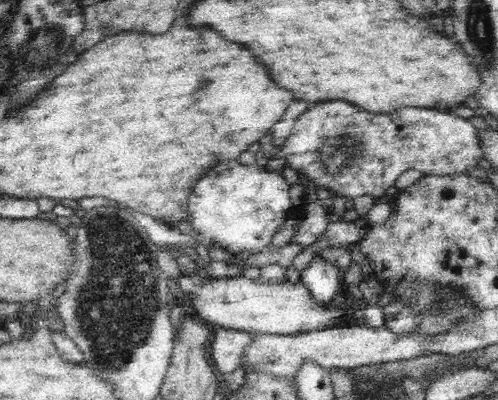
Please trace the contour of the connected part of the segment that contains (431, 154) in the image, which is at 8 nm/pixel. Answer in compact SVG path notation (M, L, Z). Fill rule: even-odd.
M325 102L325 104L317 104L313 108L309 108L305 111L305 114L294 122L292 126L292 133L287 137L284 145L282 146L282 153L280 158L283 158L287 164L297 171L302 171L309 180L313 181L317 187L330 188L333 196L345 196L349 199L354 199L359 194L372 194L376 198L385 195L385 191L390 186L397 185L396 180L400 177L401 173L404 173L409 169L417 169L424 175L451 175L459 172L467 172L470 167L475 167L478 161L481 159L481 151L479 151L479 143L477 143L477 128L473 127L471 123L462 117L458 117L453 112L439 112L439 110L429 110L429 108L409 108L409 106L403 106L403 108L397 108L395 112L373 112L369 110L363 110L357 108L357 106L351 106L347 102Z

